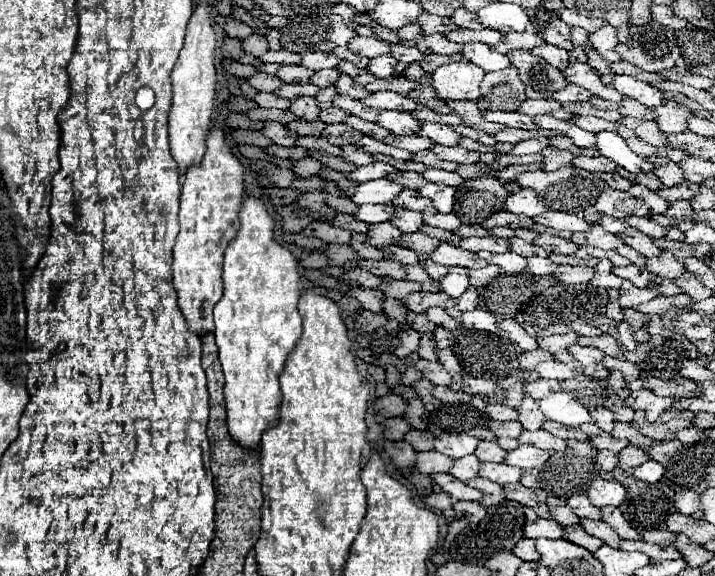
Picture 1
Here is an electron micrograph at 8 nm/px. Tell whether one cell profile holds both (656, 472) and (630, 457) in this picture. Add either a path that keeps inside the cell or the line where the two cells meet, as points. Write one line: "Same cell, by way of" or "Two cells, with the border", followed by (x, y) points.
Two cells, with the border (632, 475), (632, 473), (635, 471), (635, 468), (638, 468), (641, 464), (644, 464), (645, 462), (647, 462), (647, 460), (650, 459)

